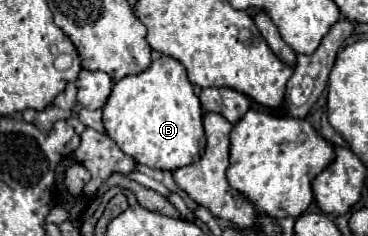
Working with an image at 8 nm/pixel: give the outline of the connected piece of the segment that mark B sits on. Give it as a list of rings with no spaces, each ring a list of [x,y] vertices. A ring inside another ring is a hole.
[[[160,56],[142,74],[124,76],[114,84],[104,106],[104,128],[120,150],[136,162],[174,172],[180,166],[196,162],[204,154],[204,120],[198,96],[186,76],[186,68],[170,58]]]

